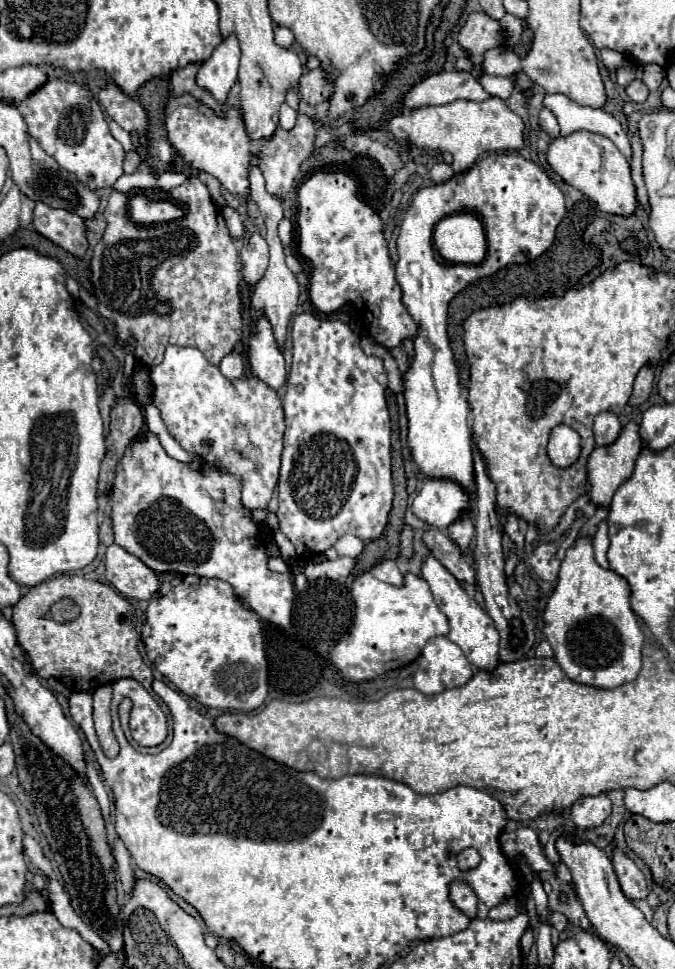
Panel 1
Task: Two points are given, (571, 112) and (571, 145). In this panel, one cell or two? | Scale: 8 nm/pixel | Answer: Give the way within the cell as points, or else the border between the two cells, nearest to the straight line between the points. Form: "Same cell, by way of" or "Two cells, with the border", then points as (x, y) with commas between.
Two cells, with the border (560, 137), (572, 135), (580, 130), (600, 134), (612, 140), (621, 154), (629, 161)

